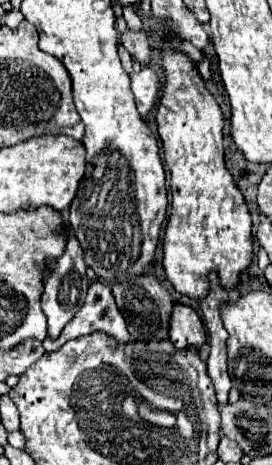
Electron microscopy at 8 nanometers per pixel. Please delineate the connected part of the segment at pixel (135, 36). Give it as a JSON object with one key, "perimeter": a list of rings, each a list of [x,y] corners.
{"perimeter":[[[126,30],[120,36],[120,42],[130,54],[134,54],[140,60],[140,64],[148,62],[150,46],[148,46],[148,36],[146,36],[144,30]]]}

